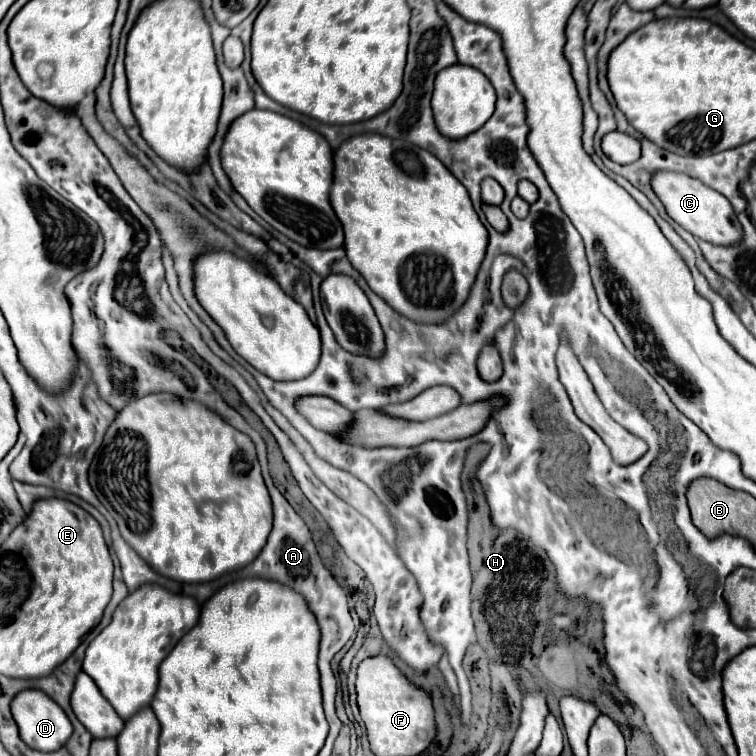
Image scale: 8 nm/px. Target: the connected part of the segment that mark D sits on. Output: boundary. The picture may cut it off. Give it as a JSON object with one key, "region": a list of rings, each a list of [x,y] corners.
{"region":[[[38,690],[18,692],[18,696],[12,700],[12,714],[14,714],[14,720],[20,728],[20,738],[30,748],[40,750],[40,752],[60,750],[74,732],[74,726],[70,722],[70,718],[66,716],[66,712],[50,696],[46,696],[44,692],[38,692]]]}

